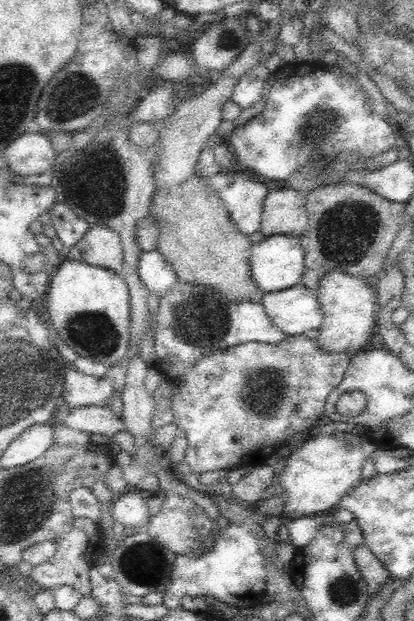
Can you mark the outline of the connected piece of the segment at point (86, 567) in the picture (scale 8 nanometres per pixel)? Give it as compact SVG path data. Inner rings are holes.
M80 517L73 522L73 527L62 535L58 541L54 555L47 558L44 563L32 567L31 577L38 582L43 589L54 589L63 585L70 585L77 589L83 596L91 595L91 581L89 573L94 565L93 557L100 551L100 544L103 541L101 524L90 519Z

